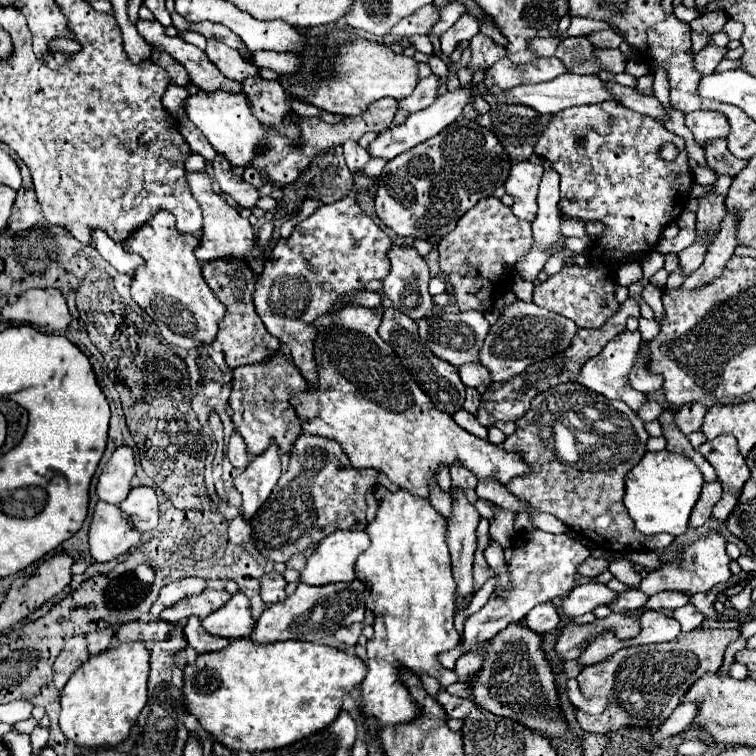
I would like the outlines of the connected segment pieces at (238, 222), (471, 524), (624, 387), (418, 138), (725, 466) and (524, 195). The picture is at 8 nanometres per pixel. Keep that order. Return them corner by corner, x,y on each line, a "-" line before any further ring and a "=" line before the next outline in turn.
188,172
188,184
192,188
192,196
196,196
202,214
204,214
204,228
202,228
202,240
196,248
196,258
200,262
210,262
218,258
246,258
248,252
254,250
256,234
248,218
240,216
236,208
226,204
226,200
212,192
210,178
206,172
=
456,492
454,512
448,520
448,546
452,556
452,576
456,580
456,608
458,612
466,610
472,602
474,594
474,578
472,564
476,552
476,526
480,522
480,514
466,500
464,492
=
626,328
620,336
616,336
616,340
610,340
610,342
604,346
604,350
602,350
600,354
596,354
594,358
590,358
590,360
582,366
580,374
576,376
576,382
578,382
580,386
586,386
588,390
592,390
592,392
596,392
596,394
602,394
604,398
622,400
622,402
626,402
634,412
638,412
638,410
646,404
646,400
648,400
644,394
636,392
636,390
628,384
628,374
630,374
630,370
632,370
632,366
634,366
636,352
638,352
638,348
640,348
638,344
640,344
640,332
638,332
638,330
630,332
630,330
=
472,84
470,88
464,88
464,86
462,86
462,88
456,90
456,92
446,92
444,96
436,98
436,102
434,102
432,106
428,106
428,108
424,108
424,110
420,110
420,112
412,112
412,114
406,118
404,124
398,124
398,126
392,126
392,128
386,128
384,132
380,132
378,138
376,138
374,142
370,142
368,154
370,154
372,158
392,160
392,158
408,152
410,148
422,144
424,140
430,140
432,136
440,134
448,124
452,124
452,122
462,114
464,104
470,102
470,98
472,98
474,94
480,94
480,92
484,92
484,90
488,90
484,84
=
718,436
716,440
704,442
702,446
696,448
716,470
724,494
720,498
720,502
714,506
714,518
718,522
726,522
726,518
730,516
730,512
734,510
740,492
746,484
746,480
750,478
750,470
742,458
742,454
738,452
736,440
732,436
=
520,162
514,164
510,170
510,176
504,184
506,192
514,198
512,212
522,218
532,222
537,216
536,197
540,184
540,174
542,168
532,162

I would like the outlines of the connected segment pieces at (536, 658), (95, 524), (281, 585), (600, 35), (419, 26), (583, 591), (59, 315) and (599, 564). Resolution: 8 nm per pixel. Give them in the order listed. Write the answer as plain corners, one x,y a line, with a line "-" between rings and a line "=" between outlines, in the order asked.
510,624
506,630
498,632
490,642
480,644
478,648
488,648
478,682
472,688
472,696
478,706
486,708
496,716
504,716
532,730
540,730
544,736
562,736
564,732
568,732
568,726
558,708
554,674
546,656
540,650
540,642
540,634
532,632
522,624
=
98,502
90,526
90,554
96,562
110,562
126,554
140,540
140,532
132,526
126,514
108,502
=
268,572
260,578
260,596
266,606
272,606
286,598
286,580
276,572
=
602,30
602,32
592,32
590,36
586,36
596,48
618,48
622,44
620,36
612,30
=
430,4
428,8
420,8
416,14
400,20
394,28
392,34
400,36
414,36
414,34
428,34
428,30
438,22
438,8
=
588,582
574,586
572,592
568,592
562,600
562,614
566,618
576,618
586,612
592,612
594,608
602,604
610,604
616,598
616,592
612,592
606,584
=
56,288
28,290
16,302
2,308
6,320
48,328
48,332
62,332
72,322
66,298
=
588,556
588,558
576,568
576,572
578,572
580,576
586,576
586,578
594,578
594,576
602,574
604,570
608,570
608,562
602,560
602,558
594,558
594,556

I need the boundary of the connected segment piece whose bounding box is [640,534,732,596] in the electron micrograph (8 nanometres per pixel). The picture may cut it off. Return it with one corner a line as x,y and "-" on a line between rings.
712,534
712,536
692,542
688,548
678,552
676,558
670,560
664,568
650,572
640,582
640,590
644,590
650,596
662,590
676,590
686,596
692,596
698,592
708,592
712,586
726,582
730,576
732,572
730,572
730,556
726,554
726,540
720,534

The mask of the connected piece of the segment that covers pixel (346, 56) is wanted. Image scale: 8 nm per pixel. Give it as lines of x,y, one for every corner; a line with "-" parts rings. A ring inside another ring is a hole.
356,38
352,42
344,42
340,48
338,48
338,54
334,56
334,68
336,68
336,76
330,78
326,84
320,86
320,90
316,92
316,88
312,88
312,94
300,86
294,86
292,90
292,96
294,98
300,98
300,100
306,100
322,110
328,110
332,114
342,114
342,116
360,116
364,114
364,110
368,110
368,106
380,98
394,98
394,100
404,100
412,94
412,90
416,88
418,84
418,62
406,54
396,54
392,52
388,46
384,44
378,44
378,42
370,42
370,40
364,40
364,38

